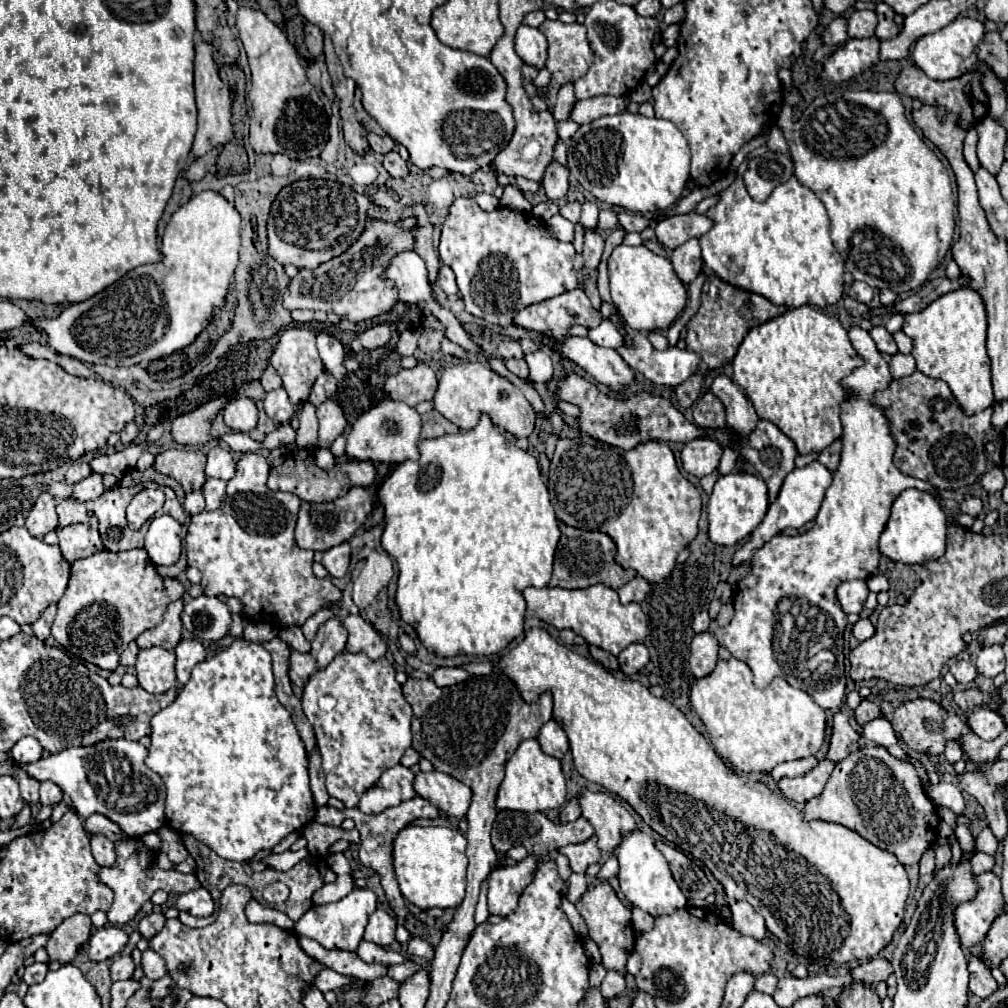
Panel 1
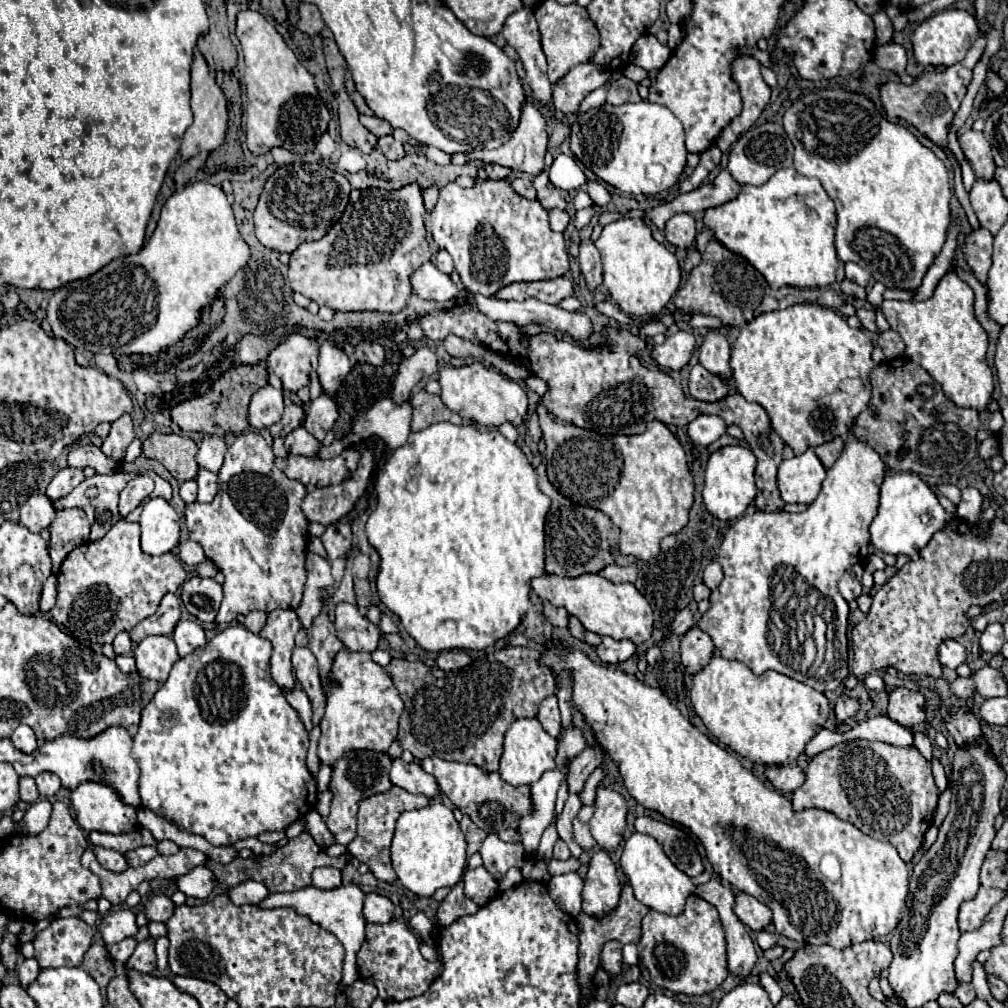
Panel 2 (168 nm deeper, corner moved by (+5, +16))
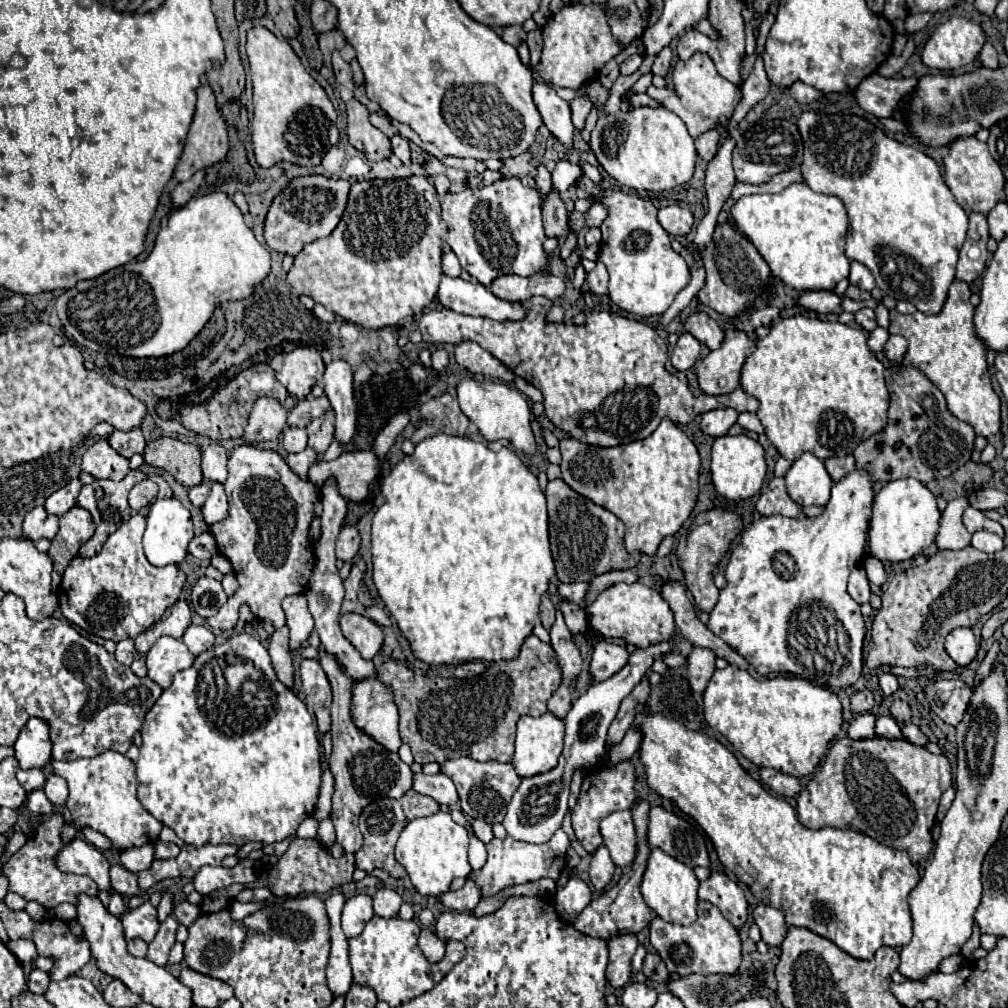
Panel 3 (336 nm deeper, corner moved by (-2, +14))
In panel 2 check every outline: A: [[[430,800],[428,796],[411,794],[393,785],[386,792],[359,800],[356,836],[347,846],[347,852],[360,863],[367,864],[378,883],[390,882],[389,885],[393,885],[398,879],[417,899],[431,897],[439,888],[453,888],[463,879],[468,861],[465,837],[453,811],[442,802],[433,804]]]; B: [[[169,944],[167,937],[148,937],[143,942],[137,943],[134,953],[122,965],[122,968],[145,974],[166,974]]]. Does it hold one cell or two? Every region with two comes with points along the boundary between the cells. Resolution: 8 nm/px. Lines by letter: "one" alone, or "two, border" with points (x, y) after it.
A: two, border (430, 803), (424, 807), (404, 811), (395, 822), (389, 851), (391, 866), (397, 878)
B: two, border (153, 938), (154, 970), (156, 973)

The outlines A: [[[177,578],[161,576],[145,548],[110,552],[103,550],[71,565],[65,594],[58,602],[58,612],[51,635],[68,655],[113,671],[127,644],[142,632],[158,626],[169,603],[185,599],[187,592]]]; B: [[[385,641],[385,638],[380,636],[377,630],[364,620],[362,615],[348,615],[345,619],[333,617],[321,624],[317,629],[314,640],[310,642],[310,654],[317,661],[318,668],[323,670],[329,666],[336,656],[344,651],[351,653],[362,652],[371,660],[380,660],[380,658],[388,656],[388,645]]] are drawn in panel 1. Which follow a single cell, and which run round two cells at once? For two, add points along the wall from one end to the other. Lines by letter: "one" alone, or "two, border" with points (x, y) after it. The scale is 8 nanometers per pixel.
A: one
B: two, border (342, 619), (342, 625), (347, 632), (346, 650)

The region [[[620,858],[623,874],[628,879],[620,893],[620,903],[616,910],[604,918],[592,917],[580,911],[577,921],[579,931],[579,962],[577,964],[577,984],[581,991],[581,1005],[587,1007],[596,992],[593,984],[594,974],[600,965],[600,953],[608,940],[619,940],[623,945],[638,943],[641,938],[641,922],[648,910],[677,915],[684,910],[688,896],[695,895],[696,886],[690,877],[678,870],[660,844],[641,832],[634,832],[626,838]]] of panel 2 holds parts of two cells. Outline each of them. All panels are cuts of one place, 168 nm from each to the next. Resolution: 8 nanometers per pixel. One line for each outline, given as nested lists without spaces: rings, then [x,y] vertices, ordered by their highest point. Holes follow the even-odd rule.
[[[634,832],[632,836],[626,838],[621,856],[621,870],[628,879],[627,882],[633,890],[634,898],[648,909],[677,915],[684,910],[688,896],[695,895],[696,886],[692,884],[691,878],[672,864],[664,849],[652,836]]]
[[[629,883],[622,886],[620,893],[620,903],[616,910],[609,916],[604,918],[592,917],[580,911],[577,921],[579,931],[579,962],[577,964],[577,984],[581,991],[581,1005],[587,1007],[588,1003],[594,999],[596,992],[595,984],[593,984],[594,974],[600,965],[600,953],[604,947],[604,943],[608,940],[619,940],[623,945],[628,943],[638,943],[641,938],[641,922],[644,915],[648,912],[648,907],[641,904],[639,900],[634,898],[633,890]]]

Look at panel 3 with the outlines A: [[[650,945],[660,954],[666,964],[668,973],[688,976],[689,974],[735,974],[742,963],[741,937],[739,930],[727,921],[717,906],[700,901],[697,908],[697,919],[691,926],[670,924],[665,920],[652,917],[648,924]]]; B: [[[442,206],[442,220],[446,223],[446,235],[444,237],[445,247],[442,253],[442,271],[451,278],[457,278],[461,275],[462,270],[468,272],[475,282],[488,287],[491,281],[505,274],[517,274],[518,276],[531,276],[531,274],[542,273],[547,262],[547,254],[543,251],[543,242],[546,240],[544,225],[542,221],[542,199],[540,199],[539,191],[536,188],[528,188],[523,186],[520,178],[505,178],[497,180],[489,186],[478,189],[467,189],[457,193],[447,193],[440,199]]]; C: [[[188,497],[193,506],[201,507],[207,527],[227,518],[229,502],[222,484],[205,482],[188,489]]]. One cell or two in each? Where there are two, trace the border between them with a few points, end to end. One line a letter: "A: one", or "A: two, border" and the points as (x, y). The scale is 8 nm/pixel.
A: one
B: two, border (445, 246), (447, 245), (455, 254), (463, 269)
C: two, border (211, 483), (210, 492), (201, 507)

